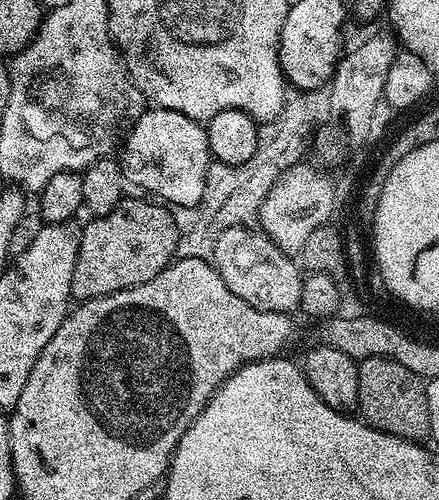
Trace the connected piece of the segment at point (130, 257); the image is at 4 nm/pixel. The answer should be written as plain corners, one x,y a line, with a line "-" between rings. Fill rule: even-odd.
125,196
109,214
92,217
89,225
81,228
72,280
72,296
77,302
146,283
172,264
177,256
179,233
173,210
159,200
140,197

